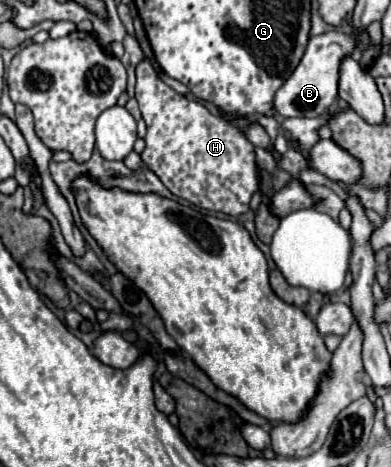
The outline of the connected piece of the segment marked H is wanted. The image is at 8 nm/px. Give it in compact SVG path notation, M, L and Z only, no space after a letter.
M142 60L136 68L136 100L142 112L142 118L148 126L146 132L146 150L142 152L142 162L150 168L164 186L178 198L184 198L198 208L224 212L228 216L240 216L250 210L250 196L258 190L258 172L254 160L254 146L244 138L244 134L228 124L226 120L214 116L200 102L188 100L186 96L174 92L166 86L154 72L150 60Z

